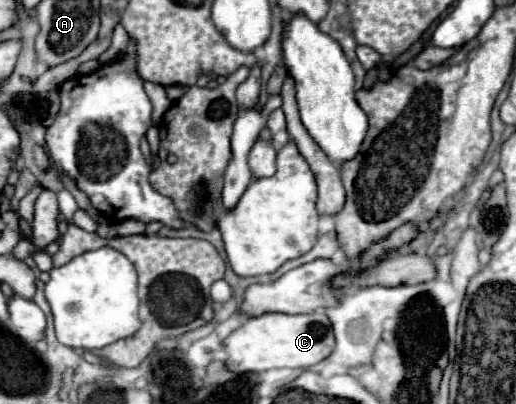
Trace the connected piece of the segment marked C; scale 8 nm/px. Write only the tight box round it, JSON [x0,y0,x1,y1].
[222,310,334,374]

